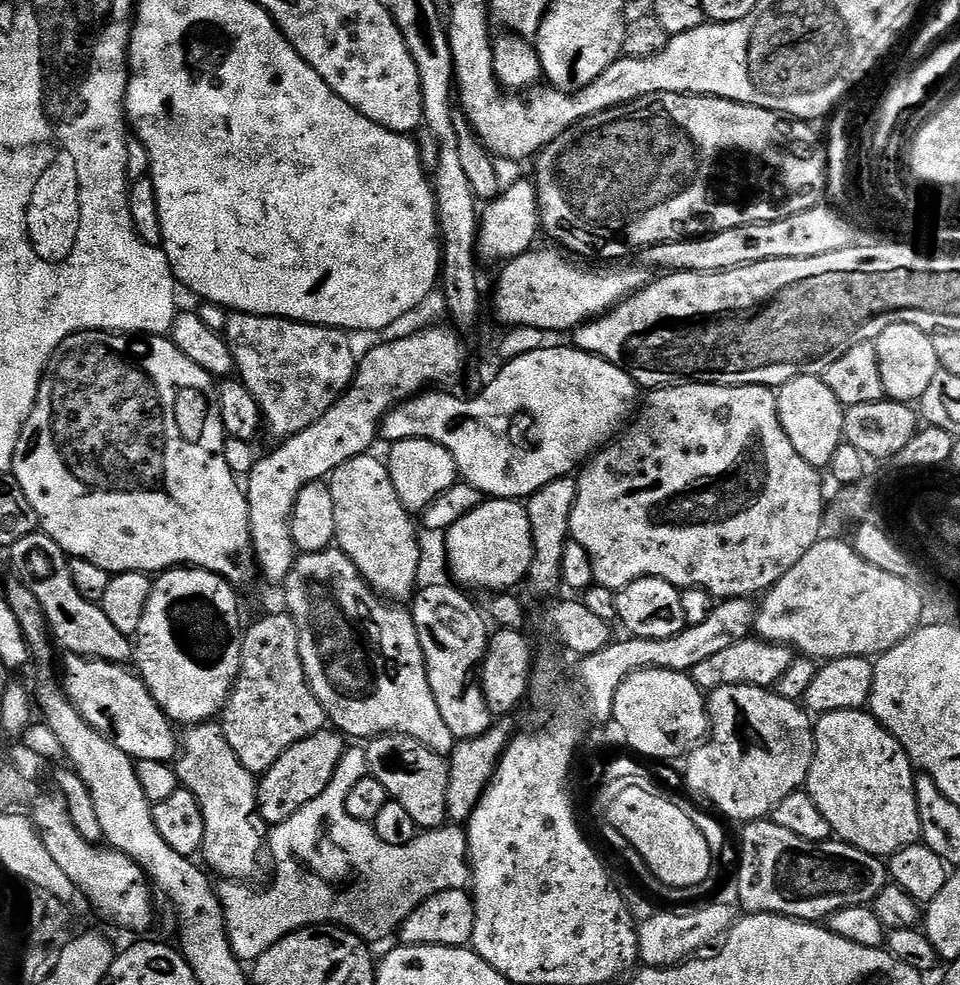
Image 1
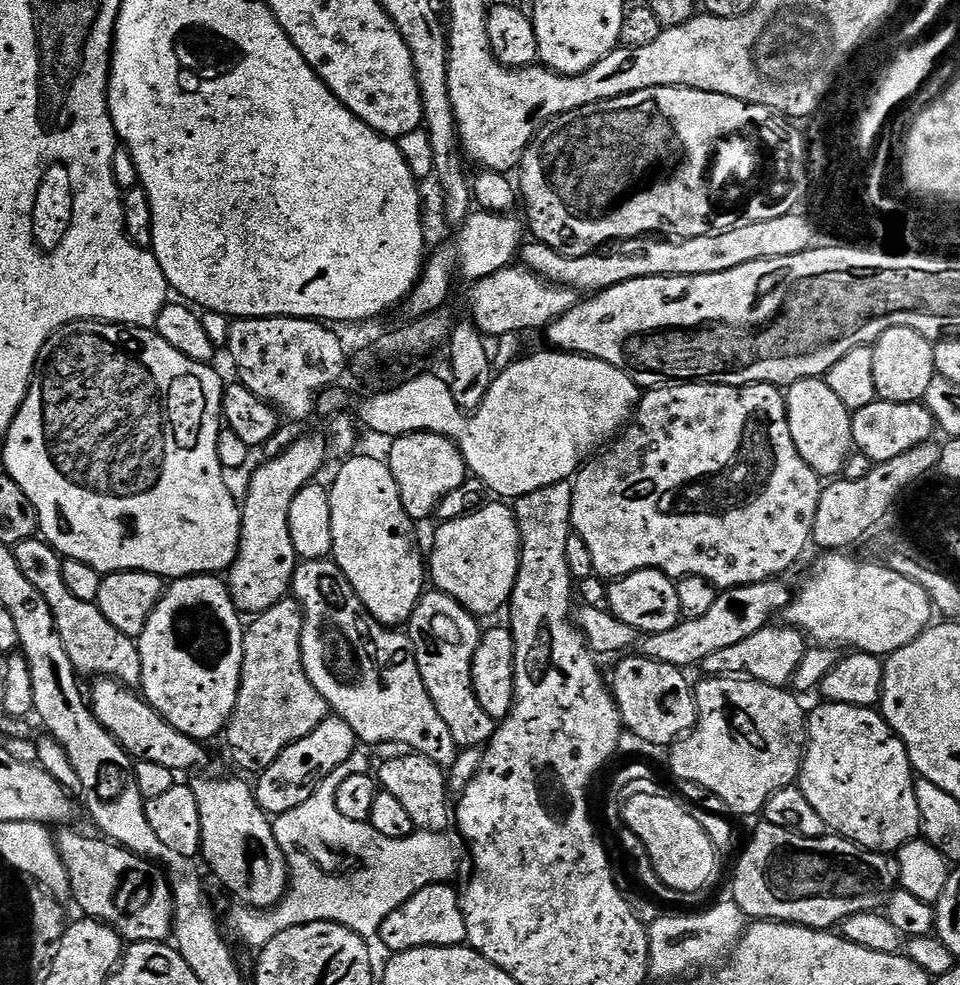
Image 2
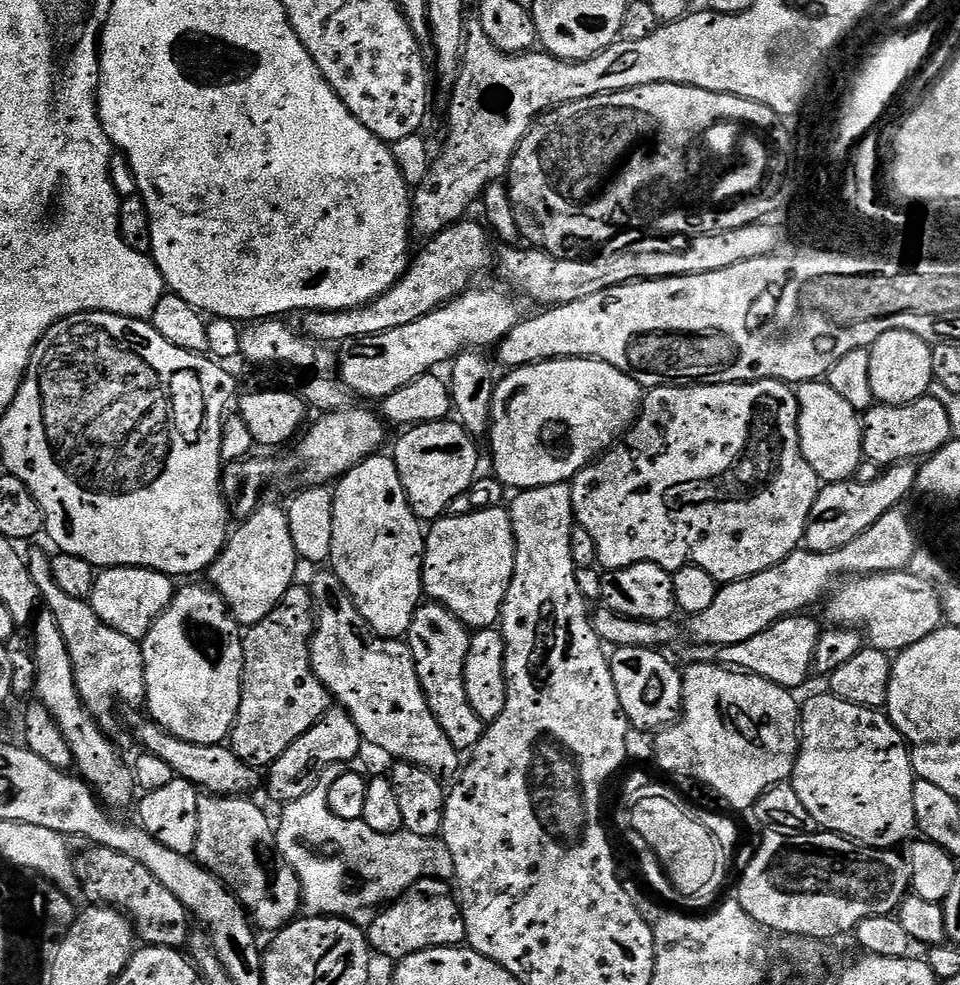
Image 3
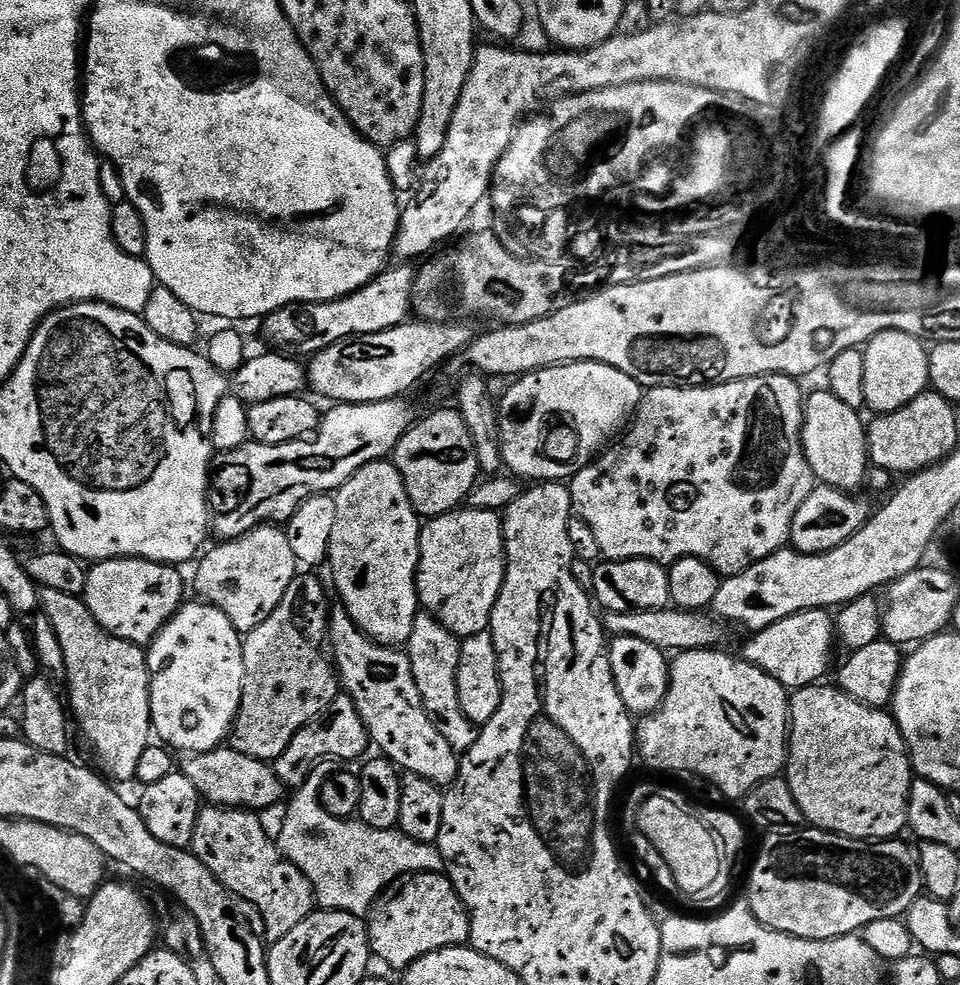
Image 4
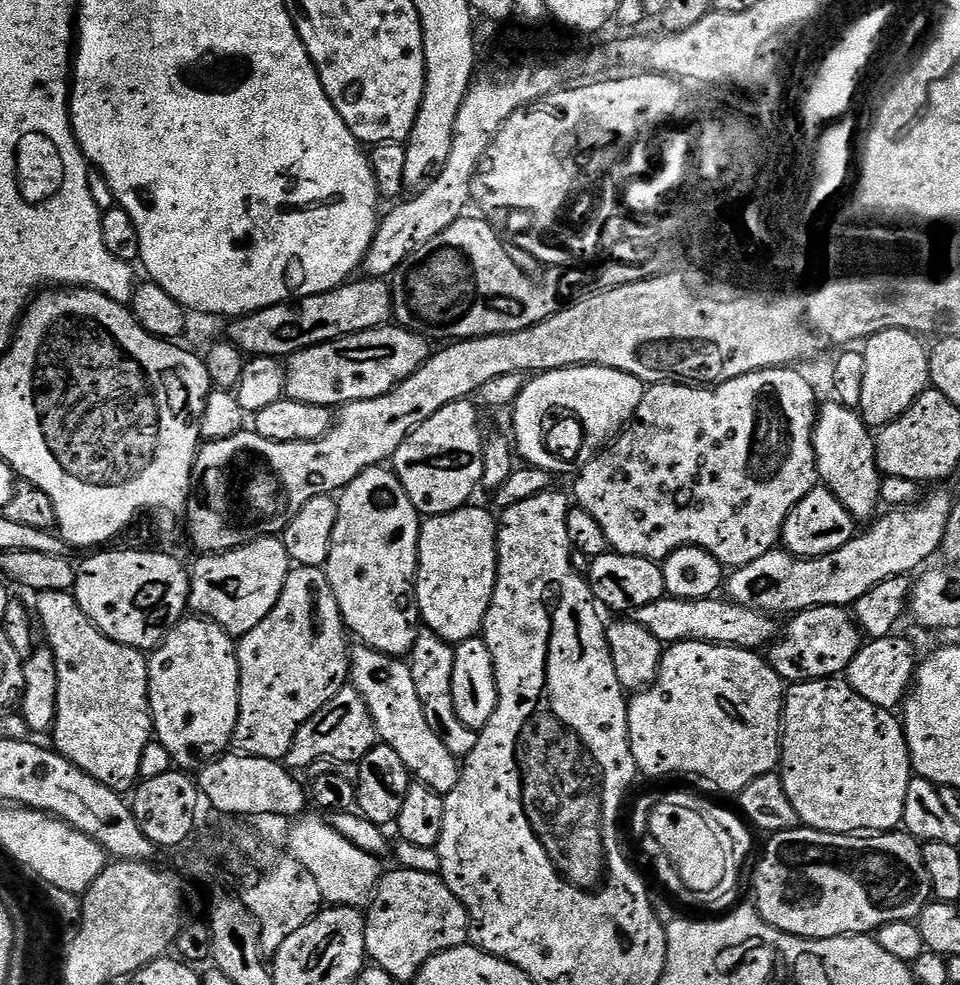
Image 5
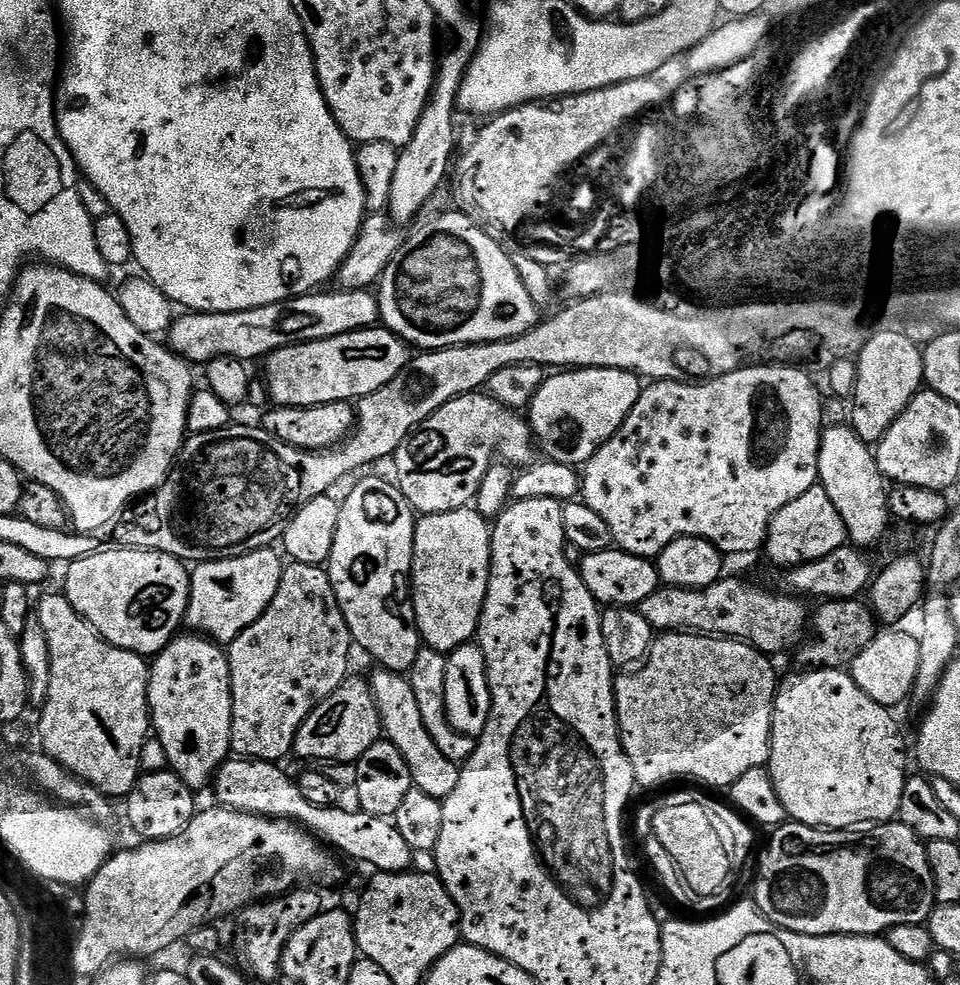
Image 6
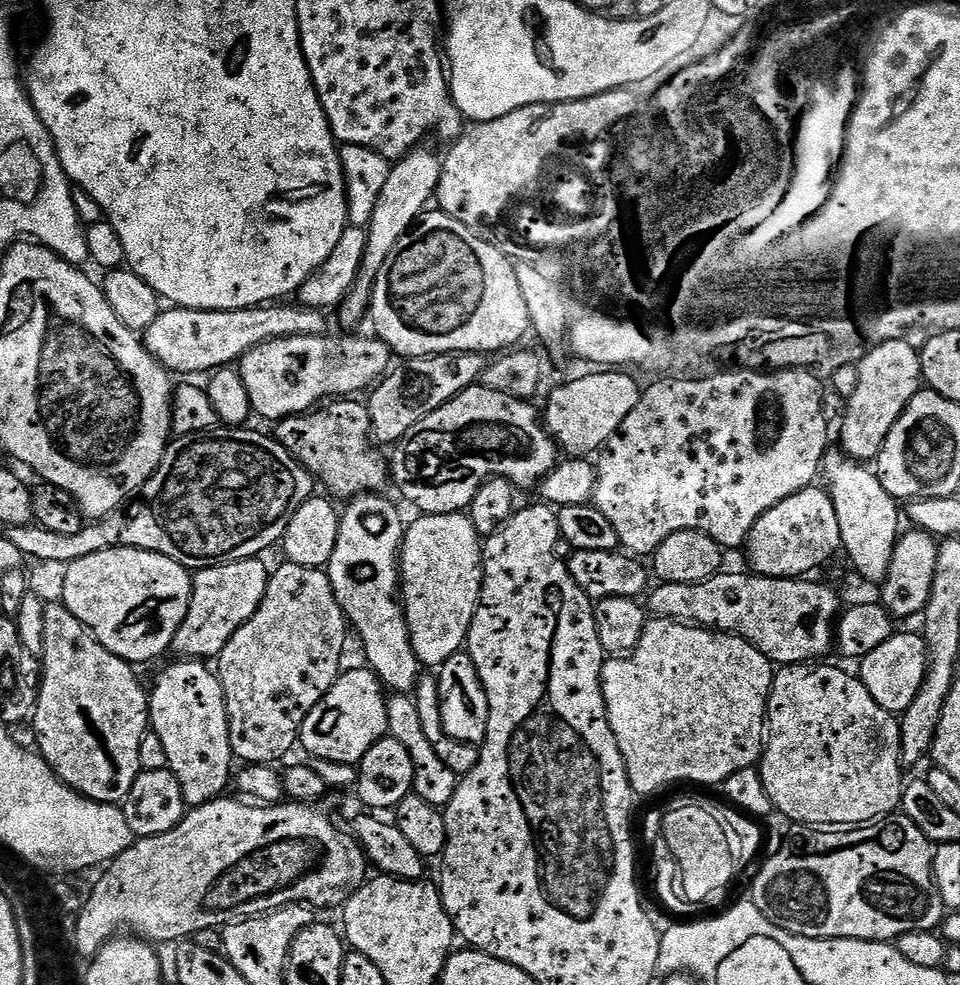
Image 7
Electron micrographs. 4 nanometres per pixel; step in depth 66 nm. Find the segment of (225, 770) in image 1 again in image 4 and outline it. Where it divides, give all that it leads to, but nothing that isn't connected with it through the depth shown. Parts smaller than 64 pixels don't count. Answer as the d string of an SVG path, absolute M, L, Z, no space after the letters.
M201 807L200 817L194 826L190 851L201 860L245 905L253 904L264 923L262 936L265 941L281 940L298 922L317 911L314 886L298 866L284 857L283 851L268 837L257 813L243 808Z

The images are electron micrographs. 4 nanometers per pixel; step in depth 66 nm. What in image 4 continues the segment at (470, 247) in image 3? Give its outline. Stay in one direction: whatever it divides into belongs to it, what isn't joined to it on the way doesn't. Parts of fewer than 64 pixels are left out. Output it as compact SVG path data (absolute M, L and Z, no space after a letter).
M400 266L397 272L385 270L357 292L330 302L287 304L263 317L264 336L276 350L301 348L307 354L321 352L334 342L349 340L352 336L378 334L405 323L412 312L413 273Z

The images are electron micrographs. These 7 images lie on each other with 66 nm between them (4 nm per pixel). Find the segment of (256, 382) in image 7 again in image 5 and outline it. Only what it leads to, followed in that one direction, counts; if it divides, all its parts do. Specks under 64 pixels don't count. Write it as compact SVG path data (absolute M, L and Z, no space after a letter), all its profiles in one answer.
M399 326L356 332L353 336L310 346L287 357L284 391L289 400L329 406L378 398L410 378L410 374L414 374L428 361L433 351L429 337Z

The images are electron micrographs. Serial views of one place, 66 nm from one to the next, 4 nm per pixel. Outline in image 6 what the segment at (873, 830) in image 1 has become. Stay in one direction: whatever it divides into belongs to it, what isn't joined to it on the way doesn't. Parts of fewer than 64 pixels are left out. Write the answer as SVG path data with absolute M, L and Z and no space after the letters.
M814 668L811 670L800 670L804 672L796 672L793 676L788 676L779 681L777 690L776 690L776 701L772 707L772 745L770 746L770 758L767 762L767 770L770 774L770 778L774 782L774 790L778 790L778 798L782 798L782 806L786 806L789 817L795 823L798 824L808 824L811 828L827 828L829 830L852 830L857 826L872 826L878 824L886 824L892 821L895 821L900 815L900 807L902 806L902 790L906 786L910 775L910 769L908 769L908 760L910 764L910 756L904 753L904 736L900 733L900 728L896 725L896 720L889 709L884 708L878 702L874 702L874 698L870 698L865 692L858 686L858 682L854 682L854 678L847 671L838 669L838 668Z

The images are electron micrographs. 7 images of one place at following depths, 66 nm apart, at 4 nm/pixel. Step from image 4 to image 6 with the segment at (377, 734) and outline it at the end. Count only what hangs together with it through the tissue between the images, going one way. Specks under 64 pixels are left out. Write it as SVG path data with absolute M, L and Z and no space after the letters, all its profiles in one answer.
M377 667L375 671L376 673L370 676L370 683L374 702L380 711L383 735L394 746L398 746L398 750L406 758L406 766L410 766L414 787L430 794L430 798L444 801L453 792L454 786L458 786L461 765L450 762L450 758L446 758L446 754L438 750L434 738L430 738L426 725L422 723L422 713L418 711L418 701L414 698L414 690L407 675L382 667Z

